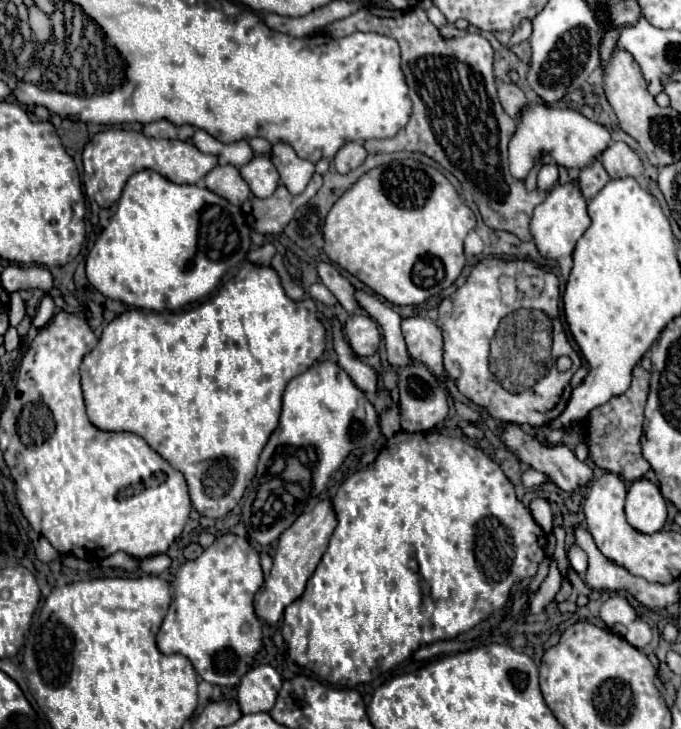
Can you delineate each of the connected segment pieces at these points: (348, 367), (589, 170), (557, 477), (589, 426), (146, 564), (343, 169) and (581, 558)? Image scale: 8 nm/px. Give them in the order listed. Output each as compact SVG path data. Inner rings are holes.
M336 320L332 324L334 324L332 326L332 332L334 332L334 350L338 354L338 366L352 378L352 382L360 390L364 390L372 398L376 394L376 370L372 366L360 362L352 354L350 346L346 344L346 340L344 340L344 336L340 332L340 324Z
M594 160L590 166L582 168L580 170L580 176L578 176L578 186L584 194L586 200L594 198L602 188L604 184L610 180L610 176L606 174L606 170L602 168L602 164L598 160Z
M506 424L506 426L504 426L502 440L504 440L504 444L512 450L512 454L514 454L516 458L520 458L520 460L526 462L528 466L536 468L538 472L542 472L552 484L556 484L556 486L562 488L564 492L574 492L576 488L588 484L588 482L592 480L592 468L590 468L588 464L580 462L580 460L574 456L574 452L572 452L570 448L566 448L564 444L548 446L548 448L546 448L546 444L542 444L542 442L538 442L536 438L524 434L524 432L520 430L520 426L516 426L516 424Z
M634 366L632 370L632 384L622 396L610 398L610 404L602 404L596 410L590 412L586 426L584 426L584 444L588 446L590 460L604 468L606 472L612 472L616 476L622 476L624 480L640 480L648 470L650 464L642 456L640 448L640 436L642 436L642 424L644 424L644 404L648 396L648 384L650 372L642 366Z
M166 554L151 556L140 561L140 568L148 574L159 575L169 568L170 558Z
M350 142L350 144L344 144L338 152L336 152L336 158L334 158L334 164L336 164L336 170L340 174L346 174L354 168L358 168L362 162L366 160L366 150L360 142Z
M572 544L572 546L568 548L568 562L570 562L570 566L572 566L580 576L586 572L588 560L586 560L584 550L582 550L578 544Z

